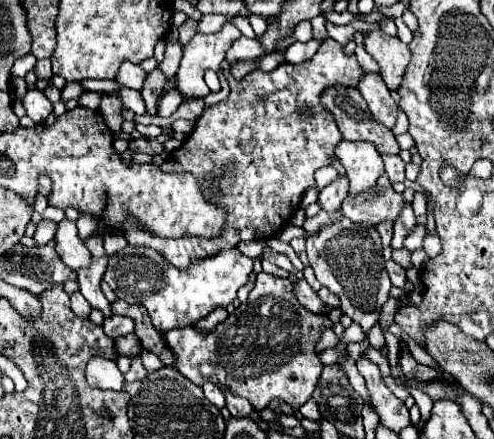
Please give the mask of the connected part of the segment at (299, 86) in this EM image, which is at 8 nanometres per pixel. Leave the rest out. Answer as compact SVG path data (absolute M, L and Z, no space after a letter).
M326 39L318 53L300 63L282 63L278 69L266 73L266 71L254 71L244 81L228 79L230 83L230 95L228 99L212 105L210 109L204 109L202 117L196 121L194 131L186 137L180 149L172 151L162 171L168 173L192 173L196 179L200 179L200 189L204 191L204 197L208 201L218 203L220 209L226 213L224 229L214 239L200 239L200 237L180 237L180 239L162 239L158 235L152 235L152 231L144 231L136 219L128 219L124 223L122 235L126 237L128 245L142 245L158 249L174 267L186 269L194 259L204 259L208 255L216 255L224 247L236 247L238 241L262 241L270 239L280 233L282 225L286 223L286 215L280 213L296 213L300 199L308 187L316 185L314 173L320 167L326 167L332 163L336 143L342 141L342 135L336 127L336 121L332 119L330 111L322 109L320 95L326 89L332 89L336 85L344 85L344 81L350 81L350 87L356 87L358 81L364 77L364 71L360 69L356 55L344 55L342 45L334 39Z

